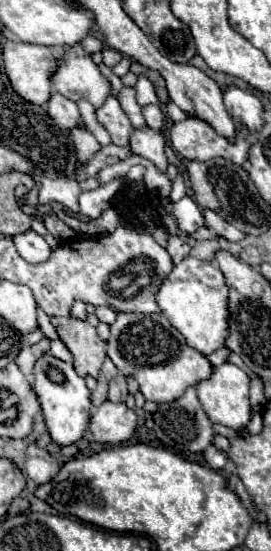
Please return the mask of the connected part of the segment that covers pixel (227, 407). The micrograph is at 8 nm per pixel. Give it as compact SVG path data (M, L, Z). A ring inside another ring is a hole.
M223 364L213 370L213 376L197 386L199 402L213 424L229 426L233 430L243 430L251 420L251 402L249 402L249 376L235 364Z

